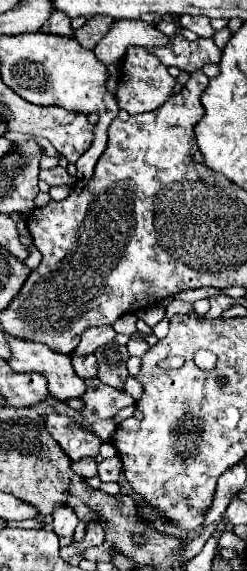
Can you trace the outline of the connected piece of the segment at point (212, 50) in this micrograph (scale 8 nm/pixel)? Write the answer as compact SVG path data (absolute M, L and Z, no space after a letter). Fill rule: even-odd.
M175 36L169 46L165 48L149 48L151 54L155 54L161 64L165 66L177 66L181 70L187 70L189 74L203 68L205 64L219 62L221 50L215 46L211 38L197 38L195 42L183 40L183 36Z

